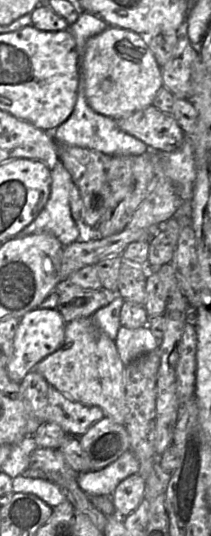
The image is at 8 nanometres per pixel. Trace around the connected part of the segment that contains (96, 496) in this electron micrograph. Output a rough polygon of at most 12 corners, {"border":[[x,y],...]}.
{"border":[[128,450],[102,469],[79,473],[80,488],[109,516],[111,495],[121,481],[138,474]]}

